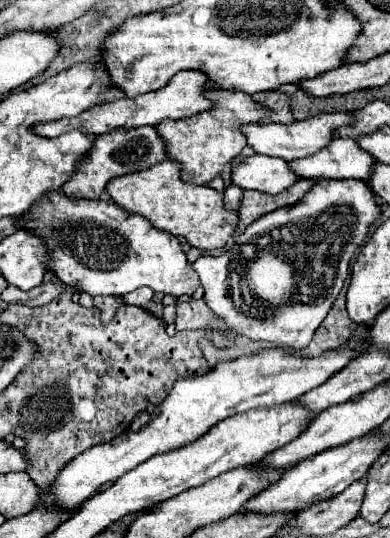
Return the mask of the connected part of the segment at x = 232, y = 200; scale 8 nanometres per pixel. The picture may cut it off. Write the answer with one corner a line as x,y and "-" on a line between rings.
231,184
231,186
227,186
225,188
225,202
227,202
227,208
237,208
239,204
241,204
241,196
243,196
243,190
241,188
237,188
235,184

